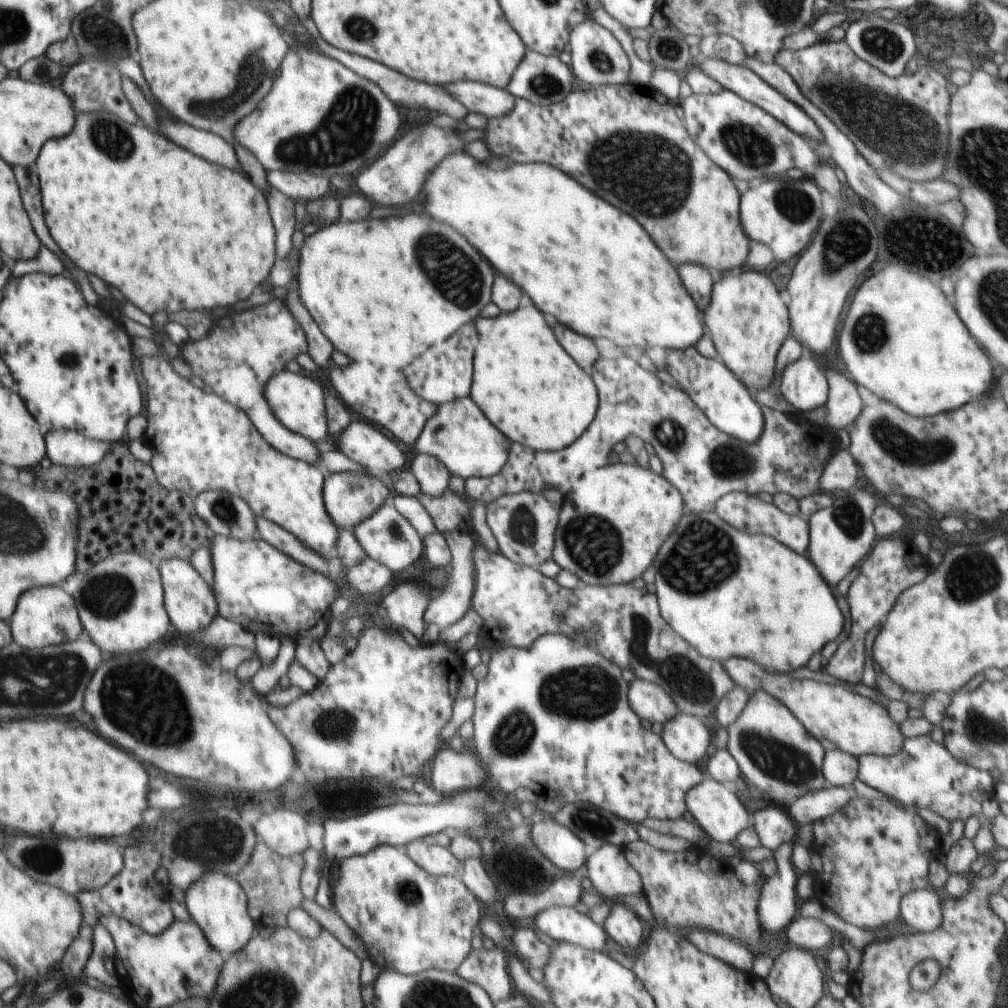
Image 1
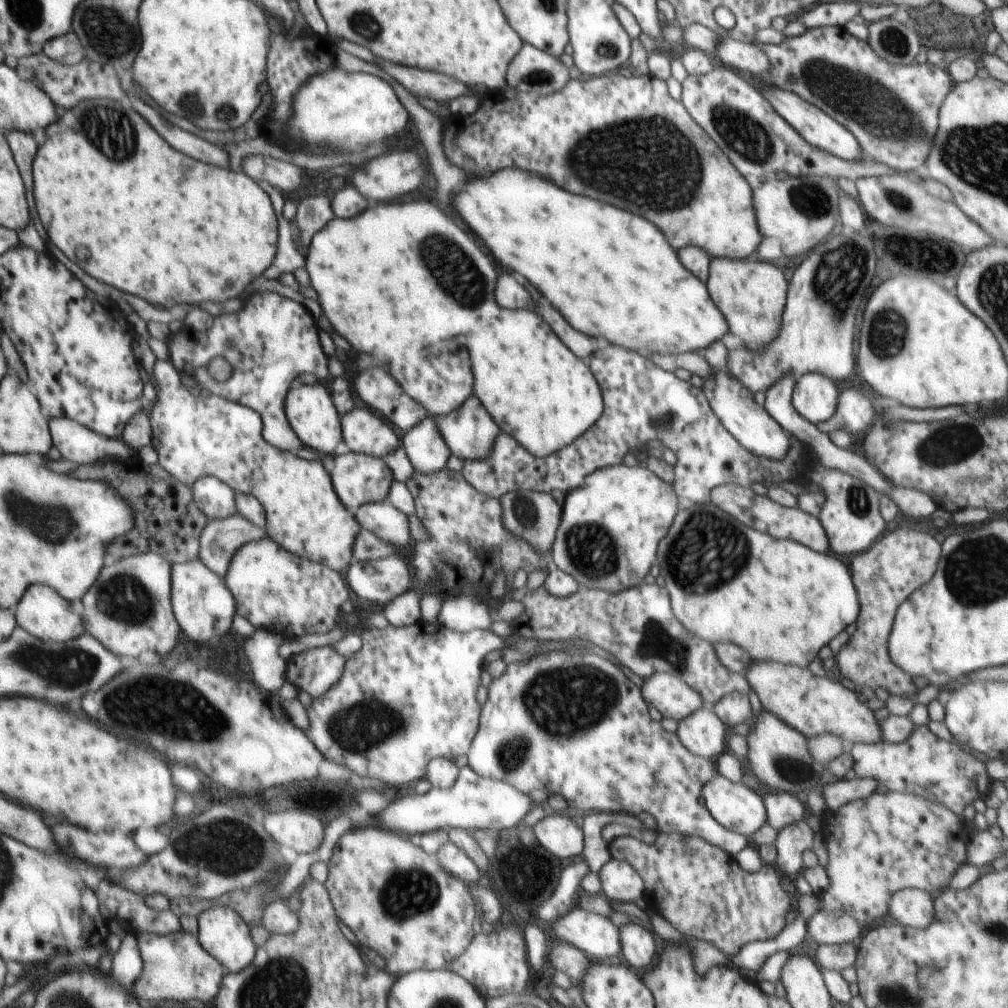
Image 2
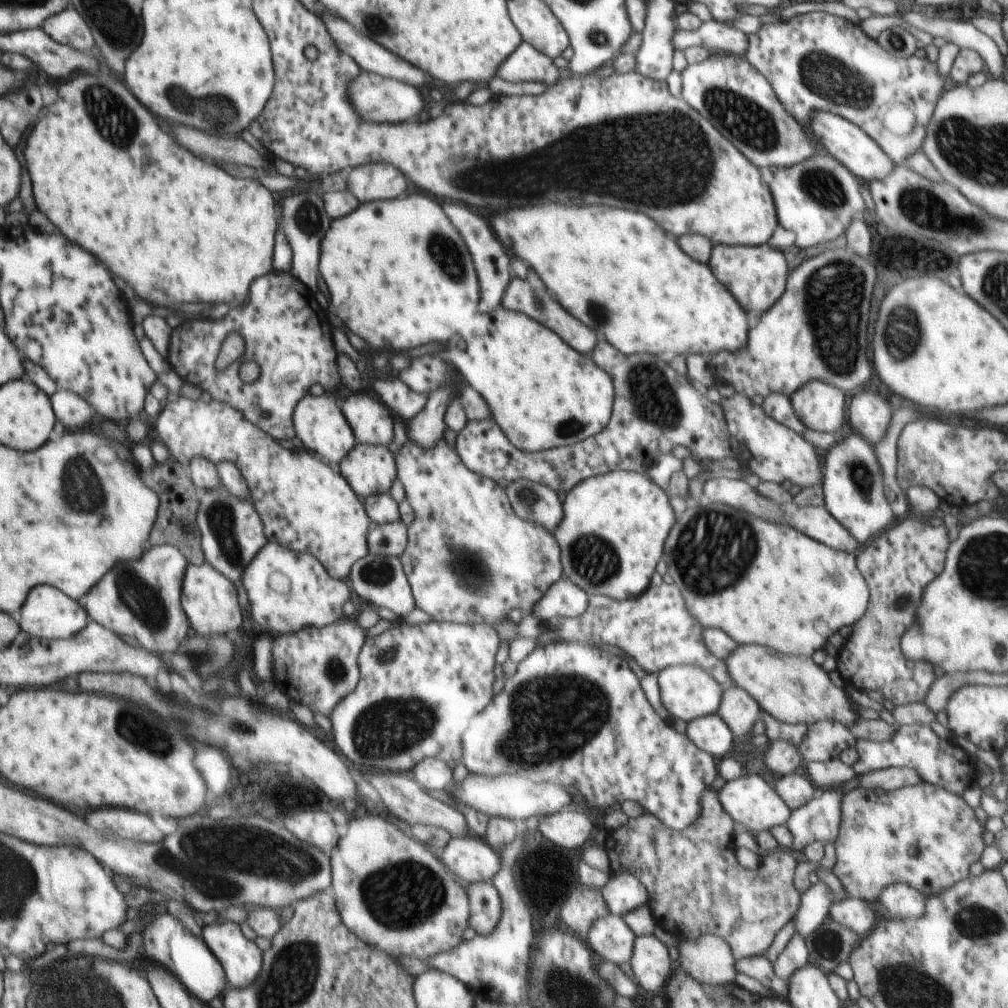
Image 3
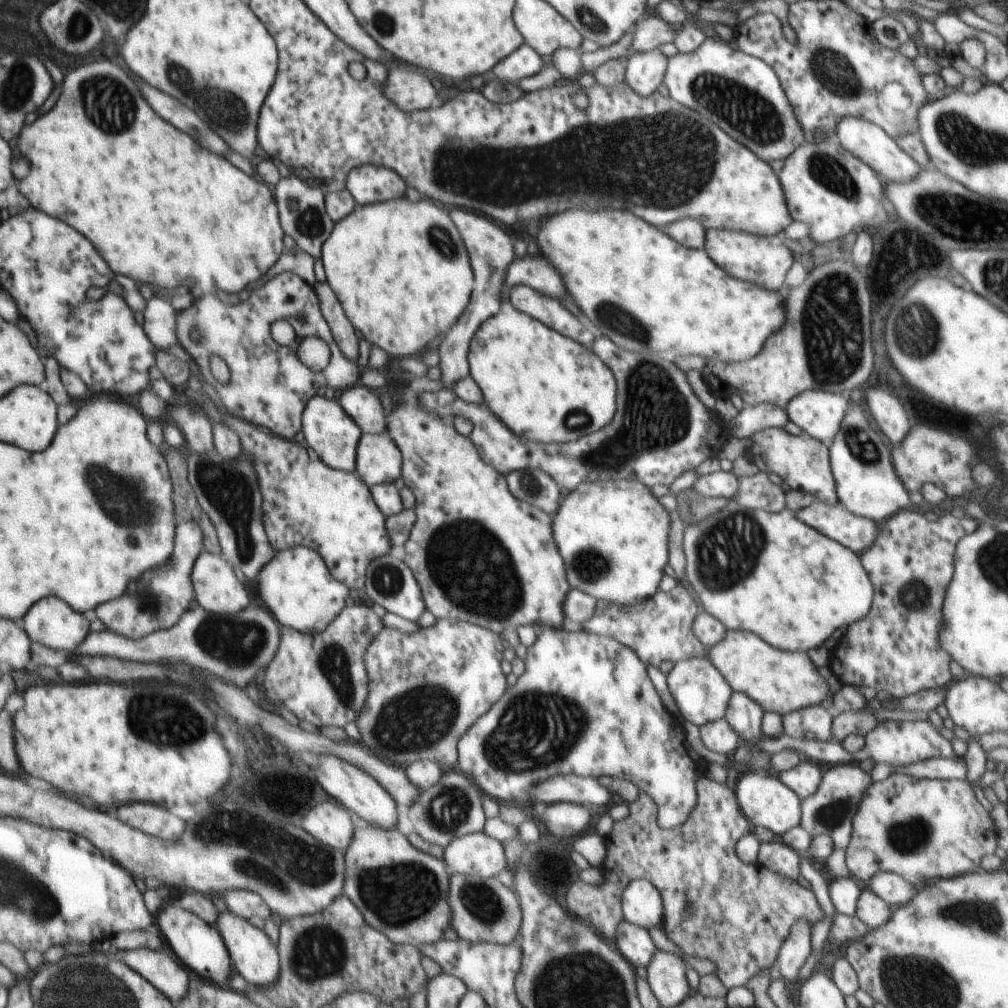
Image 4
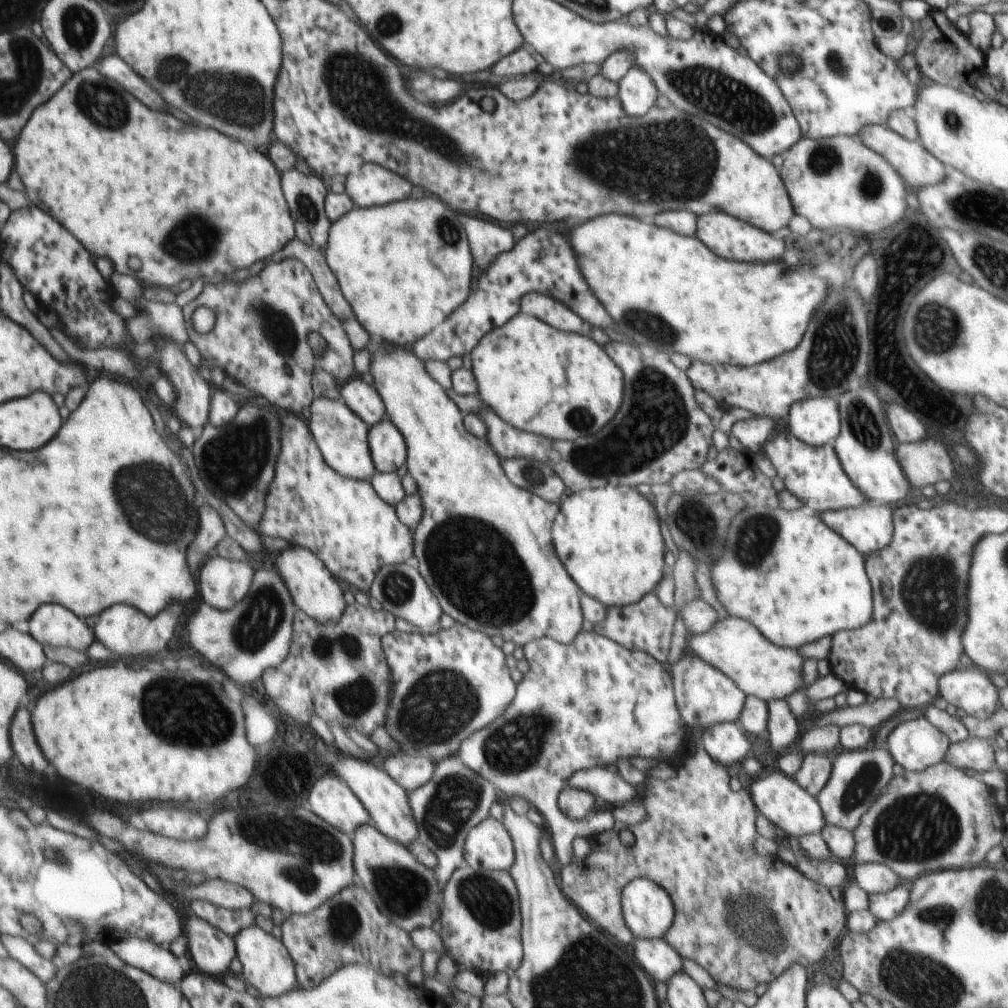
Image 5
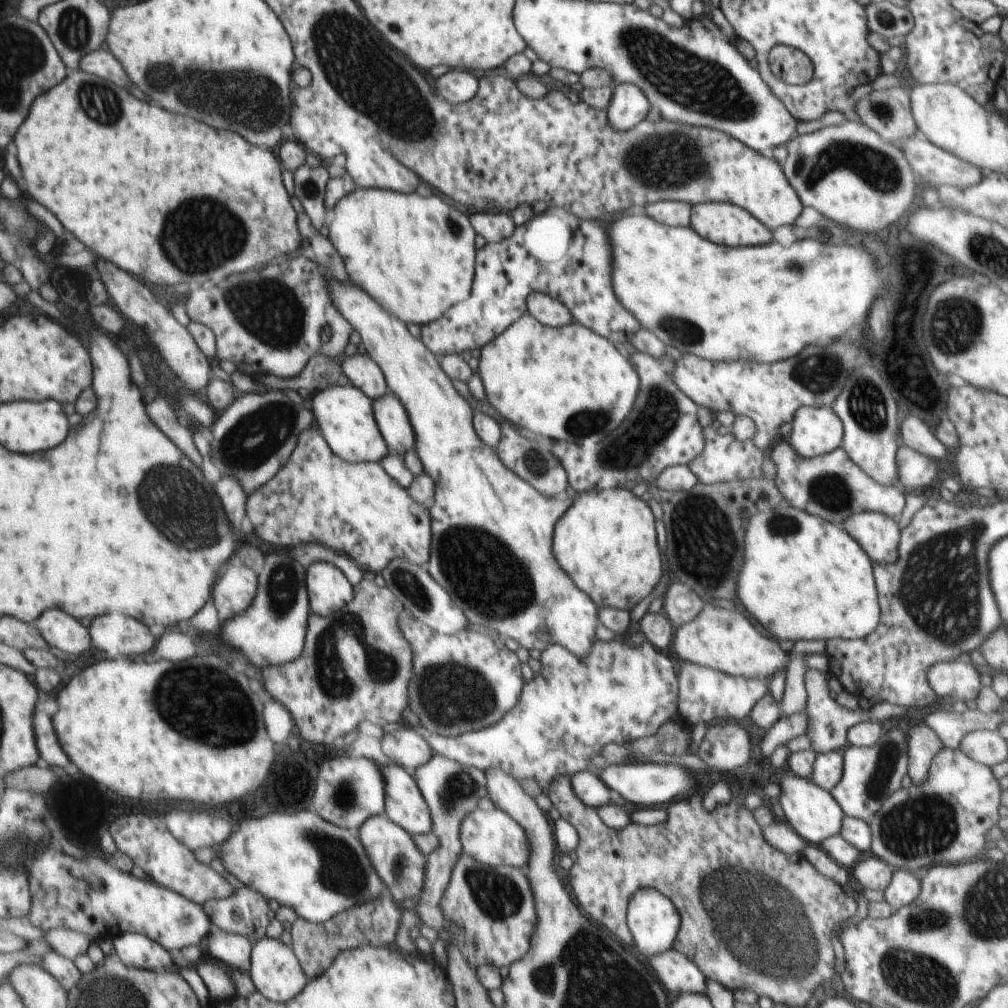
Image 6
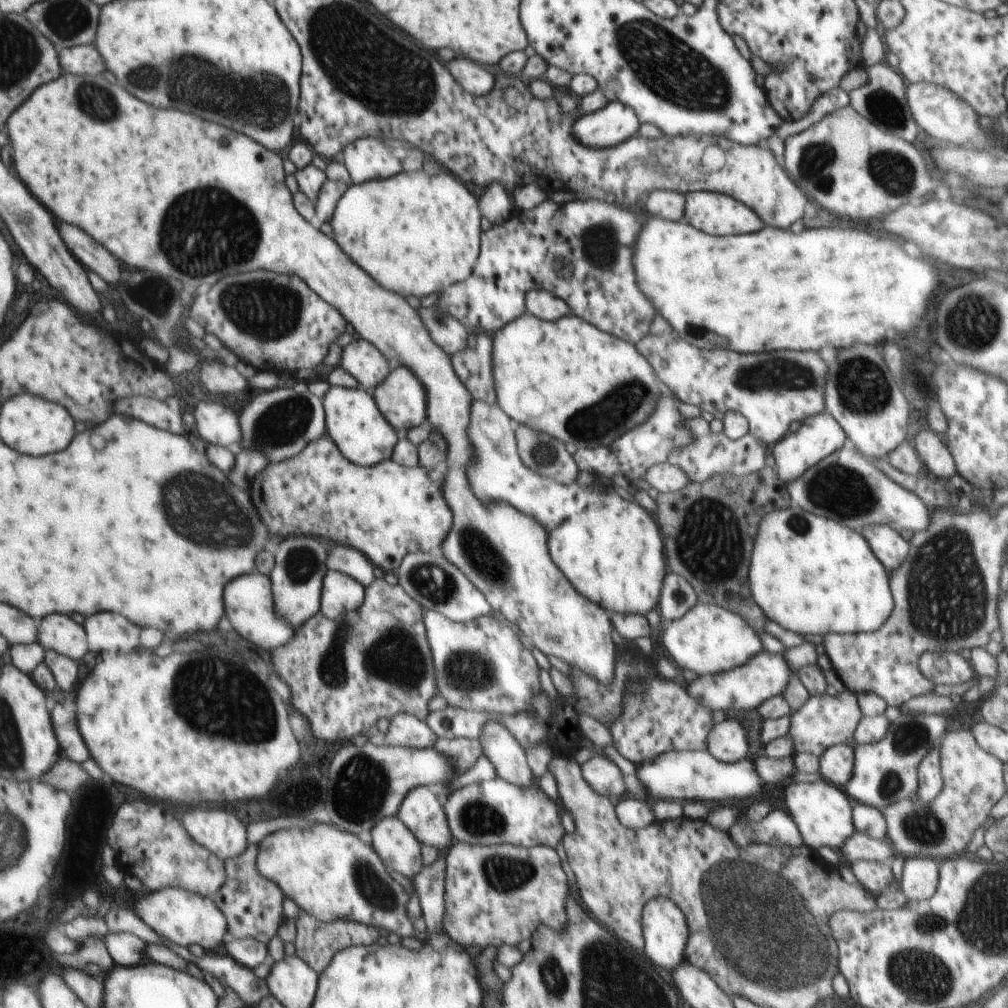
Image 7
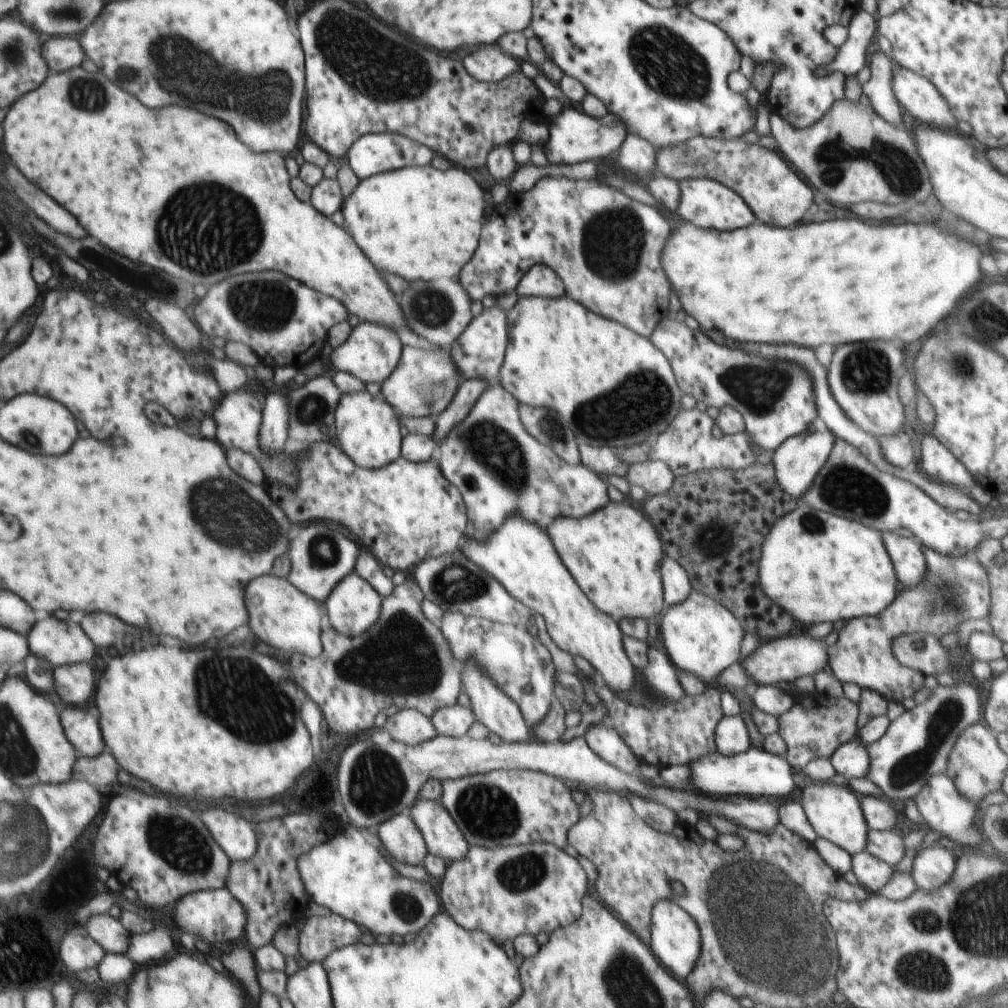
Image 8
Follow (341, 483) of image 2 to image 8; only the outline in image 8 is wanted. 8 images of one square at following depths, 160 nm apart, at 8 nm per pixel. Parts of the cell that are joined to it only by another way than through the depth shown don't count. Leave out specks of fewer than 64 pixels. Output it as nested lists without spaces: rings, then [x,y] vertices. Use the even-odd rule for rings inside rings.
[[[415,342],[405,344],[401,360],[386,380],[381,383],[385,401],[395,410],[397,417],[435,417],[456,395],[462,378],[452,362],[449,348],[420,347]]]

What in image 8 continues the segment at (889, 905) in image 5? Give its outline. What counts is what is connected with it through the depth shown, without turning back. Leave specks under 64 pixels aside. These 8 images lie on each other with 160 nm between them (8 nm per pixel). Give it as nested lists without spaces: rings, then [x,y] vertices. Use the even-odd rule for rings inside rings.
[[[936,843],[918,851],[910,872],[918,890],[933,891],[946,884],[955,871],[957,854]]]

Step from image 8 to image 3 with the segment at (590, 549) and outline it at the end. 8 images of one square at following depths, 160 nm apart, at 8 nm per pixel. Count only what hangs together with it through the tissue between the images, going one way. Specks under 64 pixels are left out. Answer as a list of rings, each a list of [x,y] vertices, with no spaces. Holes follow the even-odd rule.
[[[614,471],[585,478],[567,492],[563,519],[552,534],[560,547],[563,576],[587,595],[604,595],[619,601],[641,595],[650,586],[662,550],[666,552],[670,529],[678,517],[670,505],[667,491],[646,472]]]

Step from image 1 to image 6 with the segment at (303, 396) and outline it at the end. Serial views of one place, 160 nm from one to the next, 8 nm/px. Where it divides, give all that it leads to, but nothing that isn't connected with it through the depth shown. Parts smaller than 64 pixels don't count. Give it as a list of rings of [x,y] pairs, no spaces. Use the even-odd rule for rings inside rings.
[[[354,385],[330,387],[317,392],[312,400],[314,425],[332,452],[349,463],[379,463],[389,454],[373,415],[373,402]]]

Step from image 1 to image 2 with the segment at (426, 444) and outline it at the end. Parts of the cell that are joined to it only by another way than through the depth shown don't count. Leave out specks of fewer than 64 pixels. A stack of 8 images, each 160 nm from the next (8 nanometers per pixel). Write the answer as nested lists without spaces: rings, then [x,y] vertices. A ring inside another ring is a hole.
[[[474,394],[467,398],[455,411],[450,411],[446,416],[441,418],[434,415],[433,421],[451,454],[463,461],[486,459],[493,449],[494,439],[501,432],[501,428],[494,422],[481,400]]]

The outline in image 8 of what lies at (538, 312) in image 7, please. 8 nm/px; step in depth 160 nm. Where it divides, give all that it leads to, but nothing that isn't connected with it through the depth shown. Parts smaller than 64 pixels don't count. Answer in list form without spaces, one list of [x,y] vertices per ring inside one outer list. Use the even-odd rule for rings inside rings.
[[[542,265],[530,267],[516,288],[519,296],[560,299],[564,294],[563,284],[554,270]]]

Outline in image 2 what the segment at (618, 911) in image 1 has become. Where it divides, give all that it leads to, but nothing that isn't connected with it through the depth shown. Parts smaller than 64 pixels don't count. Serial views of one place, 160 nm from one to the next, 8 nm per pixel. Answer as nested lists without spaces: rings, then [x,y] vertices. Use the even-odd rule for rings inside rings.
[[[633,921],[626,923],[619,928],[622,954],[635,969],[646,969],[652,966],[652,962],[658,955],[656,954],[656,944],[654,936],[643,923]]]

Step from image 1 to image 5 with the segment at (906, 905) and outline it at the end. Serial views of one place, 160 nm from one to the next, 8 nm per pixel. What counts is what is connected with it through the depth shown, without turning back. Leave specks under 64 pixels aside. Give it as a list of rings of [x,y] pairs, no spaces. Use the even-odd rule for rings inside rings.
[[[882,863],[857,864],[853,870],[855,881],[868,895],[887,893],[902,882],[902,879],[888,865]]]

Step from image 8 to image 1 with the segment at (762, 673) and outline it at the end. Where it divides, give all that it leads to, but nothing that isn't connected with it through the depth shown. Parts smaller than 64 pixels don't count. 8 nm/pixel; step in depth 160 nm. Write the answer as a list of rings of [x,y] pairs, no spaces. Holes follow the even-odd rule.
[[[638,677],[629,682],[627,701],[640,720],[652,725],[663,725],[678,713],[673,692]]]

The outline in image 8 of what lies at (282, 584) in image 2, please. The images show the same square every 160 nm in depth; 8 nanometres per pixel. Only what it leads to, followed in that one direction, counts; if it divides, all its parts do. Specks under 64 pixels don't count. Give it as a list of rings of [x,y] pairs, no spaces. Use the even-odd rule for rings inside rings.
[[[358,573],[342,577],[325,600],[332,628],[344,636],[362,634],[376,622],[381,598]]]

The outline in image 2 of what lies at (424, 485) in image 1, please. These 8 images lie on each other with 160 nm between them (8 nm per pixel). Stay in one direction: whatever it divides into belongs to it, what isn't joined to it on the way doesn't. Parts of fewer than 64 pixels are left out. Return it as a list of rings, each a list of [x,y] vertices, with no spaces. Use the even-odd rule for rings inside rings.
[[[434,416],[427,417],[405,432],[403,449],[415,470],[423,475],[439,473],[451,456],[443,436],[438,432]]]

